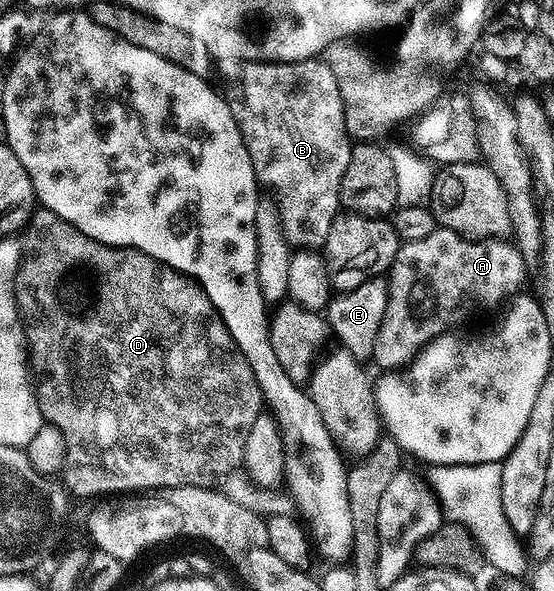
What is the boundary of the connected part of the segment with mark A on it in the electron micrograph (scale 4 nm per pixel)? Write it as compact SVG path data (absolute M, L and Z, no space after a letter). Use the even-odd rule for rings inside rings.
M437 227L426 239L402 242L386 278L387 306L385 319L381 319L381 331L377 331L374 364L379 364L383 371L399 371L410 366L428 345L444 334L458 330L455 328L474 313L487 313L502 301L510 302L520 292L518 289L527 273L529 266L521 251L507 239L486 237L484 241L476 241L462 237L457 231Z

